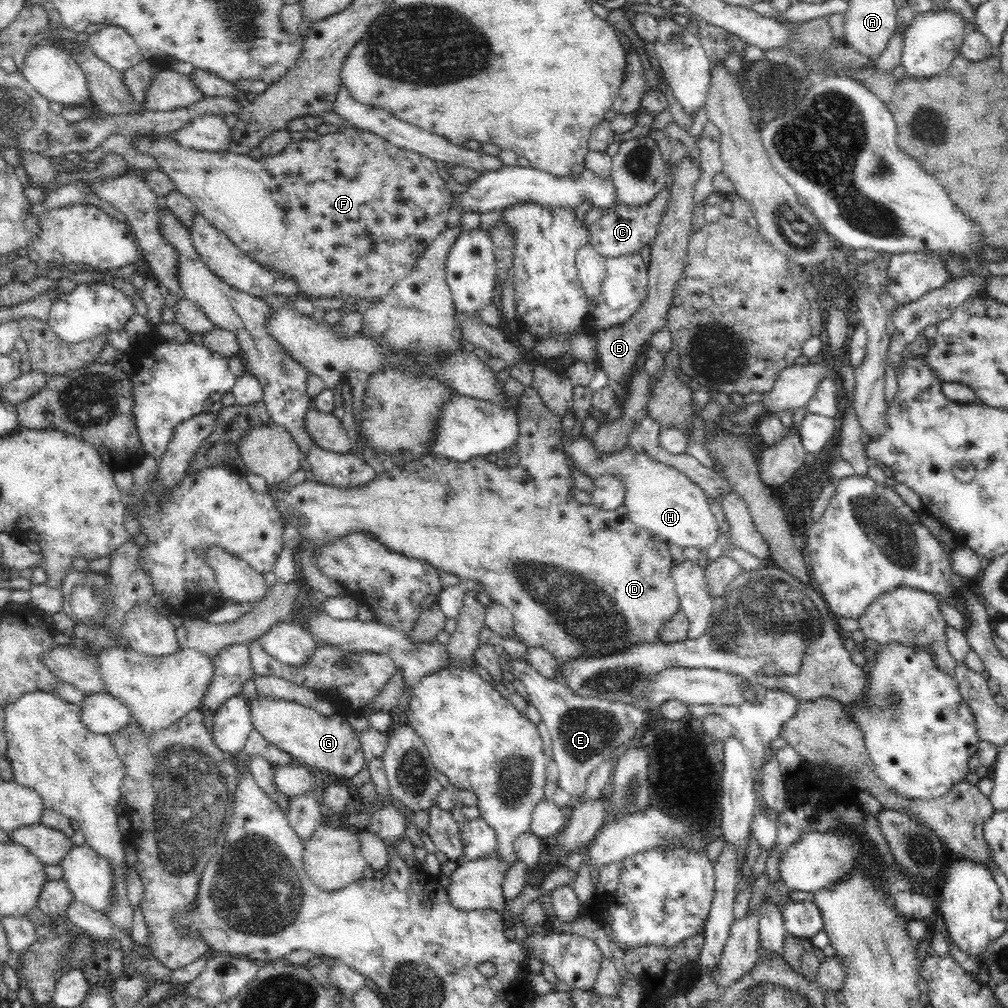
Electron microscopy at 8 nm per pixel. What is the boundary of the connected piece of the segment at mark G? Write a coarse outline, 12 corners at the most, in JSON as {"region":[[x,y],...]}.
{"region":[[257,693],[254,730],[326,774],[352,778],[362,746],[340,714]]}

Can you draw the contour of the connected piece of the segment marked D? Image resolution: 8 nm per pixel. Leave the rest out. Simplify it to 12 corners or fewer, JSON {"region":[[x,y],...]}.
{"region":[[561,416],[519,462],[426,455],[269,485],[305,544],[361,529],[474,580],[560,662],[662,642],[669,543],[574,499]]}

